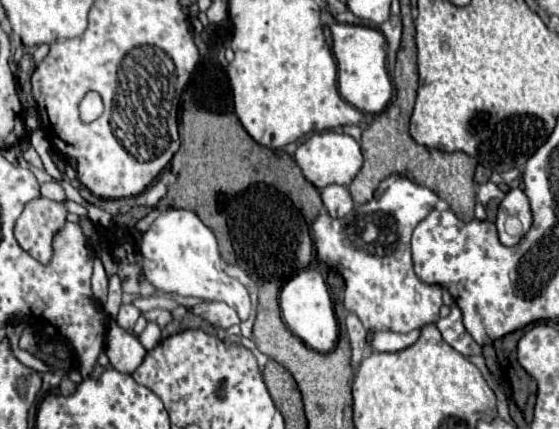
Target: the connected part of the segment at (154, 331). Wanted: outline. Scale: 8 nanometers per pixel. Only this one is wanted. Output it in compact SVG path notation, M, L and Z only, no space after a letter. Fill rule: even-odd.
M151 322L151 324L147 324L145 332L141 332L137 338L145 350L153 350L161 342L161 328L155 322Z

